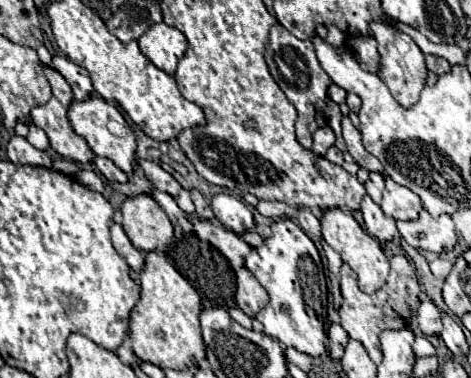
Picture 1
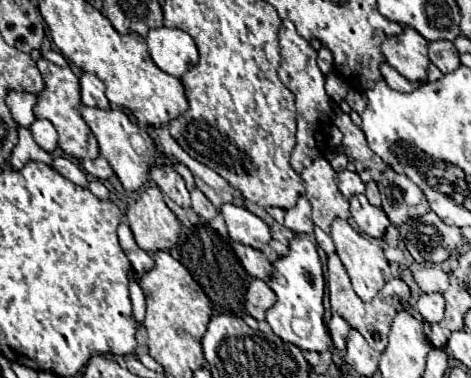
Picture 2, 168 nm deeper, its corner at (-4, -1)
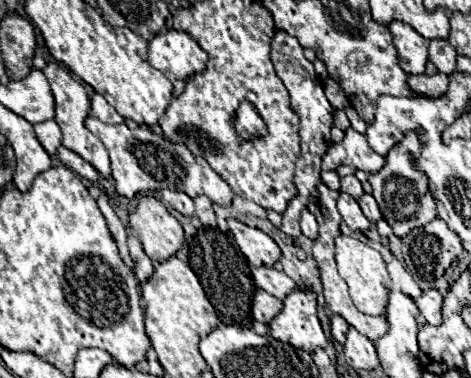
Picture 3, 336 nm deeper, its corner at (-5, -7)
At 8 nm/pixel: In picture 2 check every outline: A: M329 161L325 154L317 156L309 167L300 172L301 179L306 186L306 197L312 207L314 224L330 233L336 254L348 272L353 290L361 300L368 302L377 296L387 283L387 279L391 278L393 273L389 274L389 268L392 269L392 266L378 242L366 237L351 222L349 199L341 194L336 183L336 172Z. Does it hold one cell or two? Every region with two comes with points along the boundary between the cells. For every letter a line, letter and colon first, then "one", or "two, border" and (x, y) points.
A: two, border (350, 220), (341, 216), (335, 217), (330, 224), (329, 231)

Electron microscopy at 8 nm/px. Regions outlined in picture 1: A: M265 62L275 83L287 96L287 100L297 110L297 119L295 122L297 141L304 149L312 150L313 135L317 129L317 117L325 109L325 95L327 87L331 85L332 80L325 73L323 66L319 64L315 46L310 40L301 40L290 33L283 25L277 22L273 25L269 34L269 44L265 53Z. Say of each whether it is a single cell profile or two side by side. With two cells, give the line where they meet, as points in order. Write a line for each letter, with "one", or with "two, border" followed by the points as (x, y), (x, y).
A: one

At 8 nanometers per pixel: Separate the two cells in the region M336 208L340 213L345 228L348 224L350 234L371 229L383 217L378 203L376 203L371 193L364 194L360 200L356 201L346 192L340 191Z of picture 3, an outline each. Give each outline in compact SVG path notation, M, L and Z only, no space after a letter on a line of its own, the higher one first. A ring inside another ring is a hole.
M339 192L336 208L338 209L338 213L340 213L345 228L348 224L348 228L350 228L348 232L350 234L356 231L367 231L374 226L364 216L358 202L352 196L346 194L346 192Z
M371 193L364 194L357 202L360 206L360 209L362 209L364 216L366 216L368 221L370 221L370 223L374 226L376 222L383 217L382 213L380 213L378 203L376 203L376 200Z

